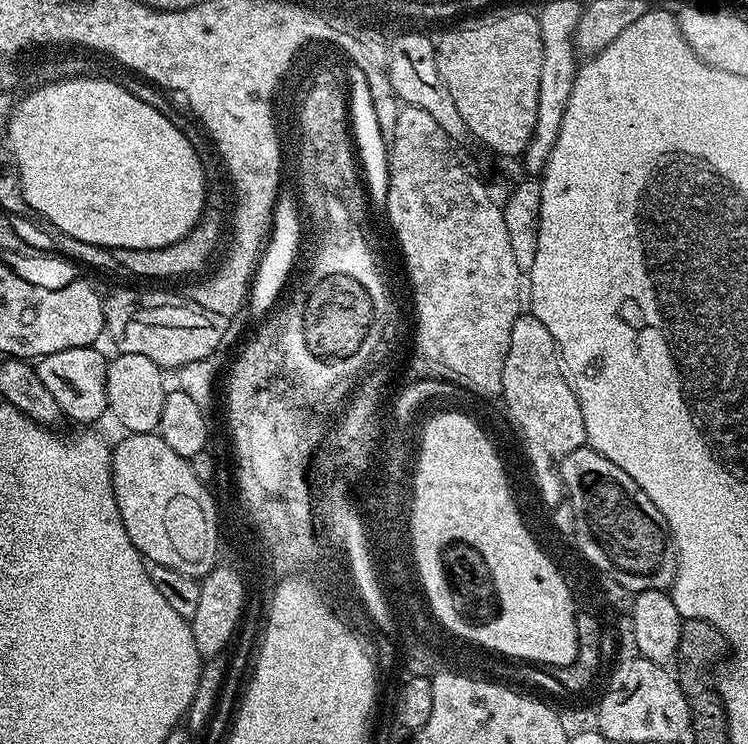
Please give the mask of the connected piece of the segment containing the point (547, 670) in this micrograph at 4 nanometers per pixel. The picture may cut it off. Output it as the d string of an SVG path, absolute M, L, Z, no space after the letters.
M546 532L543 536L530 538L530 546L536 547L540 555L545 556L552 569L556 572L556 576L560 576L560 583L564 584L564 592L568 592L569 604L572 604L572 633L576 648L572 651L572 660L564 660L564 664L556 664L556 660L541 660L538 663L538 670L544 674L547 679L552 680L558 670L568 670L572 668L578 658L580 658L580 630L578 630L578 618L580 616L590 616L596 622L598 628L598 658L596 658L596 668L592 672L592 676L588 678L588 682L584 686L580 686L577 695L582 699L582 706L589 712L595 712L604 707L607 696L611 695L613 687L615 687L616 676L623 669L628 667L632 662L630 660L622 660L622 650L630 650L630 644L626 648L622 648L622 626L633 626L633 595L627 588L622 588L621 584L615 582L603 572L597 571L596 568L590 566L584 568L586 574L592 576L590 582L586 584L570 584L566 574L578 574L582 572L582 565L587 562L582 554L579 546L576 544L575 537L566 537L559 534Z

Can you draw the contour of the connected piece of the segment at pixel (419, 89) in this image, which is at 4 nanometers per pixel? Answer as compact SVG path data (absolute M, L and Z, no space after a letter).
M404 32L396 41L388 44L388 76L397 99L409 108L426 110L426 114L434 117L434 122L446 130L446 134L454 142L469 139L470 133L466 122L462 122L462 114L458 114L458 106L450 90L446 90L446 82L438 74L436 46L420 32Z

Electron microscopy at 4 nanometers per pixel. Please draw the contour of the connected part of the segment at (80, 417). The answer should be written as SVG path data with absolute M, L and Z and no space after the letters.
M74 346L69 352L55 352L46 354L43 358L35 361L36 373L42 382L46 382L46 390L54 394L54 402L58 402L61 413L72 420L77 420L80 426L92 426L100 415L108 412L108 395L106 394L106 370L108 360L100 352L92 352L89 346Z

